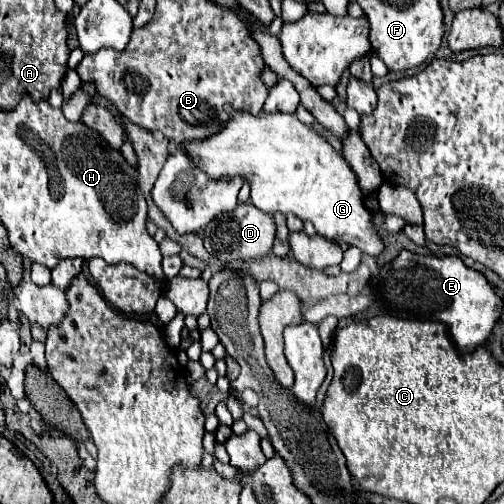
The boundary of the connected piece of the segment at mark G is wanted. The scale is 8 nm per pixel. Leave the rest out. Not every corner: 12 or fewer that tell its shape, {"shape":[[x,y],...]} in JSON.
{"shape":[[295,114],[231,120],[185,150],[319,236],[385,250],[355,172]]}

